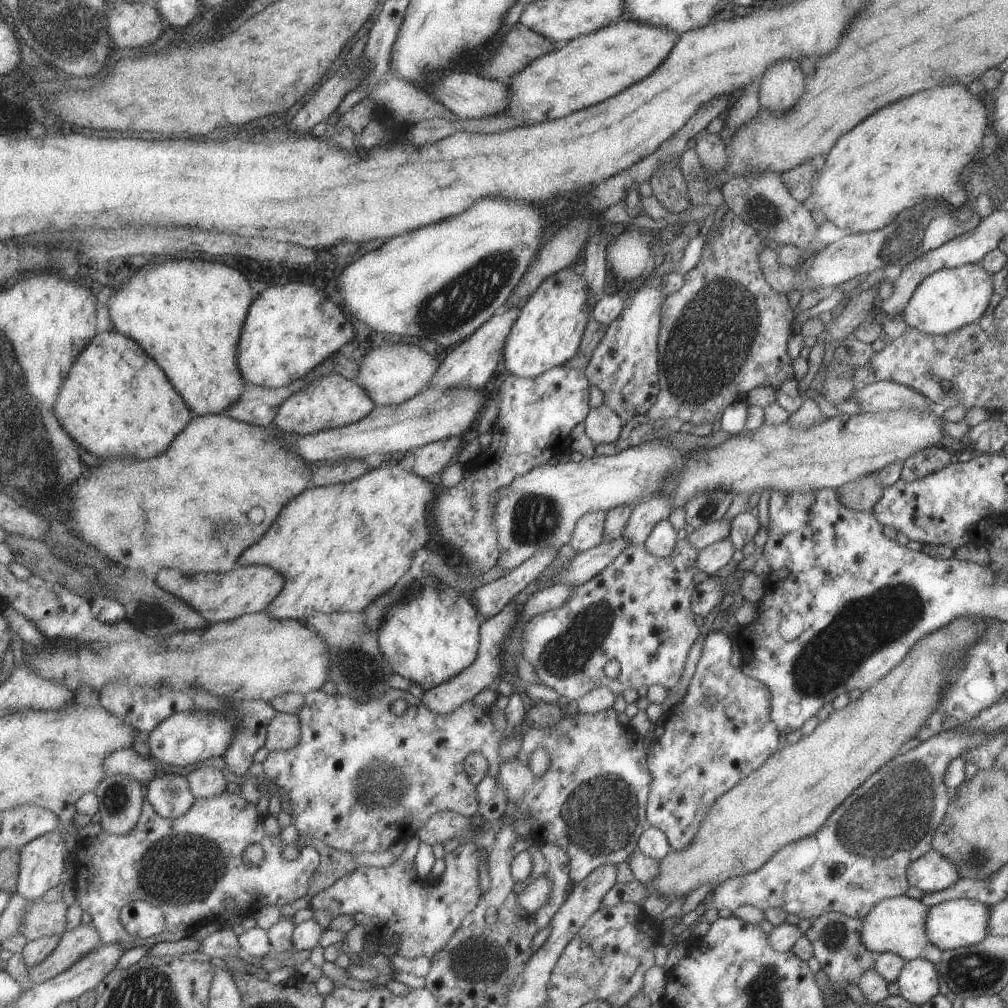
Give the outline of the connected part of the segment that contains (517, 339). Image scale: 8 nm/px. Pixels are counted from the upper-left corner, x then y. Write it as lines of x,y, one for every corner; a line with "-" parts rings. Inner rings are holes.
573,265
563,267
559,272
555,272
555,274
543,279
526,300
524,306
520,308
511,334
508,336
504,350
504,366
507,372
516,377
536,377
550,368
559,367
564,362
567,362
577,352
589,316
588,286
579,269
574,269

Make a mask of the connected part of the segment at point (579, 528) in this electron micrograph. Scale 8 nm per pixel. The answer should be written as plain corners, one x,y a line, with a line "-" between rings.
591,511
590,513
584,514
576,522
568,544
576,551
586,551
601,544
604,540
604,518
605,513
603,511

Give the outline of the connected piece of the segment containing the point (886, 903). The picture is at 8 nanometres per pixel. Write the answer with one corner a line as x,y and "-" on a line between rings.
905,895
881,899
863,918
863,926
859,932
861,942
873,954
893,953
904,961
925,959
936,965
941,956
941,950
929,942
925,934
924,924
927,911
928,907
919,899

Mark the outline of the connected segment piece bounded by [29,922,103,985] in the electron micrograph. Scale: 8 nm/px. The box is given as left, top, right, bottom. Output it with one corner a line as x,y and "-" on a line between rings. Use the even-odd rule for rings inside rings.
93,922
80,923
78,927
63,934
57,948
44,961
41,961
41,964
29,969
30,979
37,985
43,984
68,971
102,944
101,933

